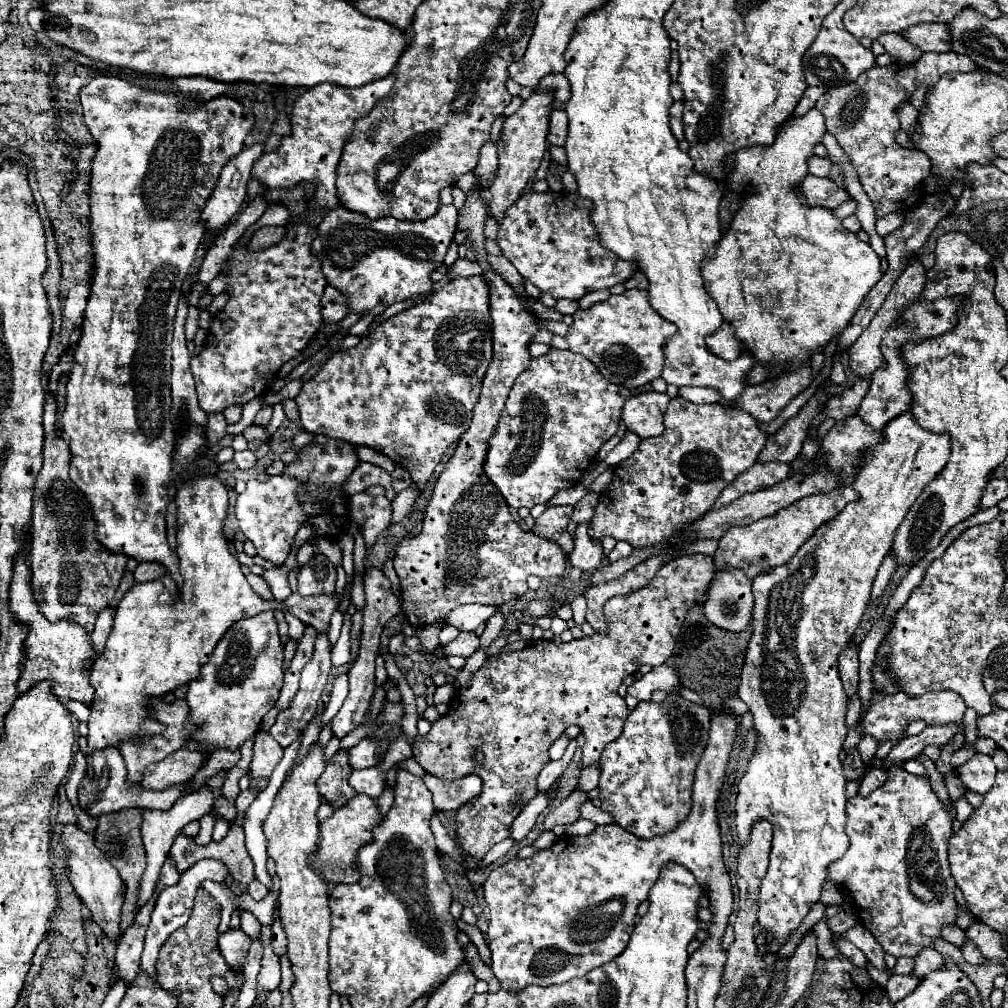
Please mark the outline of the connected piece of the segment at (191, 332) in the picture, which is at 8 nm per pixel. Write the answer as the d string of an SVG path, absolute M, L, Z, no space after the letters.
M191 307L187 321L185 321L185 335L187 339L195 339L195 333L199 329L199 307Z

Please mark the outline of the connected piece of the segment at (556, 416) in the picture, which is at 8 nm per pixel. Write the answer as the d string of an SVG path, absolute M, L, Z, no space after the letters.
M551 349L531 359L531 365L515 379L501 419L489 439L483 473L501 491L513 509L547 503L557 491L573 487L595 461L599 447L611 439L621 423L621 407L629 399L629 391L621 391L609 383L599 369L579 353L569 349Z

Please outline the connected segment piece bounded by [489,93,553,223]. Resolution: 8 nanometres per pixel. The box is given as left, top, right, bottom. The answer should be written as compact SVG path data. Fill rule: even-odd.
M533 93L515 115L507 117L507 121L503 125L503 133L497 143L499 167L489 185L489 209L491 209L489 217L495 219L497 223L501 223L505 219L505 209L509 209L523 195L525 187L529 185L531 177L535 177L535 171L543 159L551 101L553 101L553 97L549 93Z

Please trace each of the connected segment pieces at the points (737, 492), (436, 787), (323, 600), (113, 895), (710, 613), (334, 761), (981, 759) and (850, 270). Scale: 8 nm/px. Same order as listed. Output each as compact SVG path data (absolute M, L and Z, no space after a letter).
M755 463L749 471L741 473L729 487L725 487L719 495L719 499L713 503L711 509L719 509L725 507L727 503L735 501L737 497L745 495L745 493L753 493L759 489L765 489L773 483L779 483L781 479L789 477L789 465L781 465L781 463Z
M425 771L423 781L433 793L433 805L437 811L457 811L457 807L463 807L467 801L481 793L481 779L475 773L465 775L457 781L445 781Z
M353 581L345 585L343 593L331 593L331 595L315 595L315 597L303 597L299 593L291 593L289 599L283 603L283 609L293 613L303 623L309 623L317 631L329 629L329 619L333 611L343 603L345 595L351 591Z
M67 825L63 829L63 843L71 853L67 859L67 875L71 885L75 887L75 893L91 911L93 915L91 919L101 927L101 931L109 937L109 941L117 943L121 937L121 907L125 901L125 883L121 881L117 869L105 859L103 853L99 861L99 849L95 847L95 837L91 837L89 833L81 831L75 825Z
M735 569L717 571L707 591L703 611L713 625L727 631L743 631L753 611L751 579Z
M339 749L329 761L325 771L321 773L321 777L317 779L317 789L319 793L333 805L333 807L341 807L343 803L347 803L349 799L353 799L353 795L357 795L353 791L353 787L349 785L349 775L351 775L353 767L349 765L349 751L347 749Z
M977 753L961 769L957 769L957 773L959 773L963 785L969 791L975 791L975 793L981 793L983 795L983 793L987 793L993 787L997 769L995 769L995 763L993 763L991 755Z
M811 109L811 111L807 111L807 113L801 115L801 117L789 117L785 123L781 123L781 127L779 127L779 131L777 131L777 139L775 139L775 143L773 143L771 147L749 147L749 149L739 149L739 151L735 153L735 165L733 165L733 159L727 157L727 159L725 159L725 167L723 167L725 177L723 177L721 181L717 181L717 183L723 185L725 193L735 193L735 195L745 195L745 197L743 197L739 209L735 211L735 215L733 215L733 219L731 219L731 223L729 223L729 229L721 235L719 243L715 245L715 253L713 253L711 257L703 259L701 271L703 271L703 279L705 279L707 293L715 299L715 303L717 303L721 315L723 315L723 325L721 325L721 329L719 329L717 333L713 333L711 337L707 337L707 347L709 347L711 353L715 353L715 355L721 357L721 359L735 359L735 357L741 353L741 347L747 347L747 349L753 353L753 357L755 357L757 361L761 361L761 363L765 363L765 365L769 365L769 367L773 369L773 375L771 375L771 377L781 375L781 373L787 369L787 365L791 365L791 363L797 367L797 365L809 361L809 357L811 357L819 347L825 347L825 345L829 343L831 337L835 337L837 333L841 333L841 331L849 325L851 317L855 315L855 311L859 309L859 305L863 303L863 299L867 297L867 293L869 293L869 291L875 287L875 283L881 279L881 261L879 261L877 253L871 249L871 245L869 245L869 243L863 243L855 233L847 231L847 229L843 227L841 219L837 219L835 213L833 213L831 209L825 209L825 207L819 207L819 205L817 205L817 207L807 205L805 195L799 191L799 185L801 185L803 179L809 175L807 161L809 161L809 157L815 155L813 149L815 149L815 145L821 143L821 137L823 137L825 133L827 133L827 129L825 129L825 119L823 119L821 111L817 111L817 109Z

